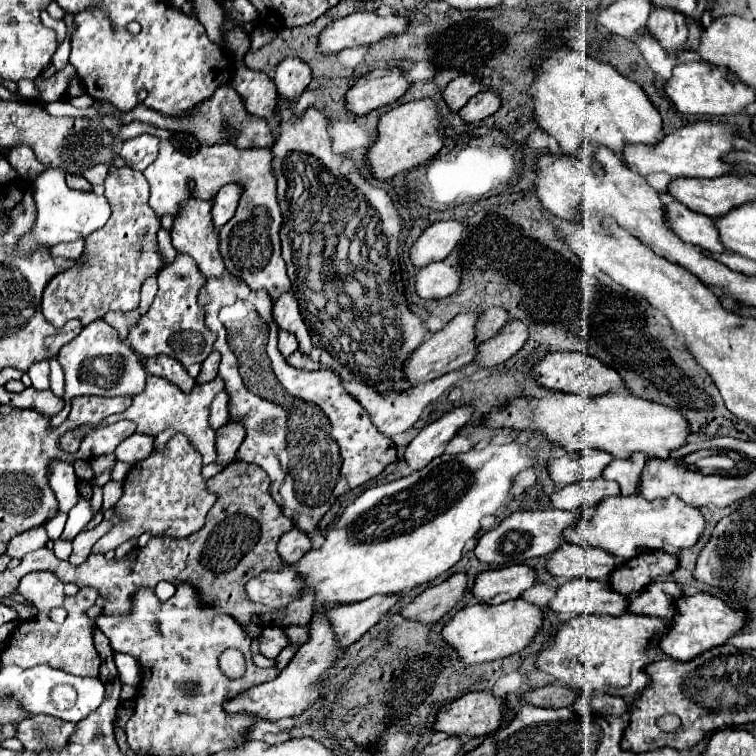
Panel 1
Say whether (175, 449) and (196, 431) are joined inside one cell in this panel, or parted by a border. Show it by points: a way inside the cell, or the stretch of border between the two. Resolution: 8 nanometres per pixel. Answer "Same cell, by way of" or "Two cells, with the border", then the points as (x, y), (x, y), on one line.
Two cells, with the border (153, 449), (164, 449), (172, 436), (182, 433), (188, 436), (192, 446), (195, 446), (196, 450), (200, 452), (205, 465)

